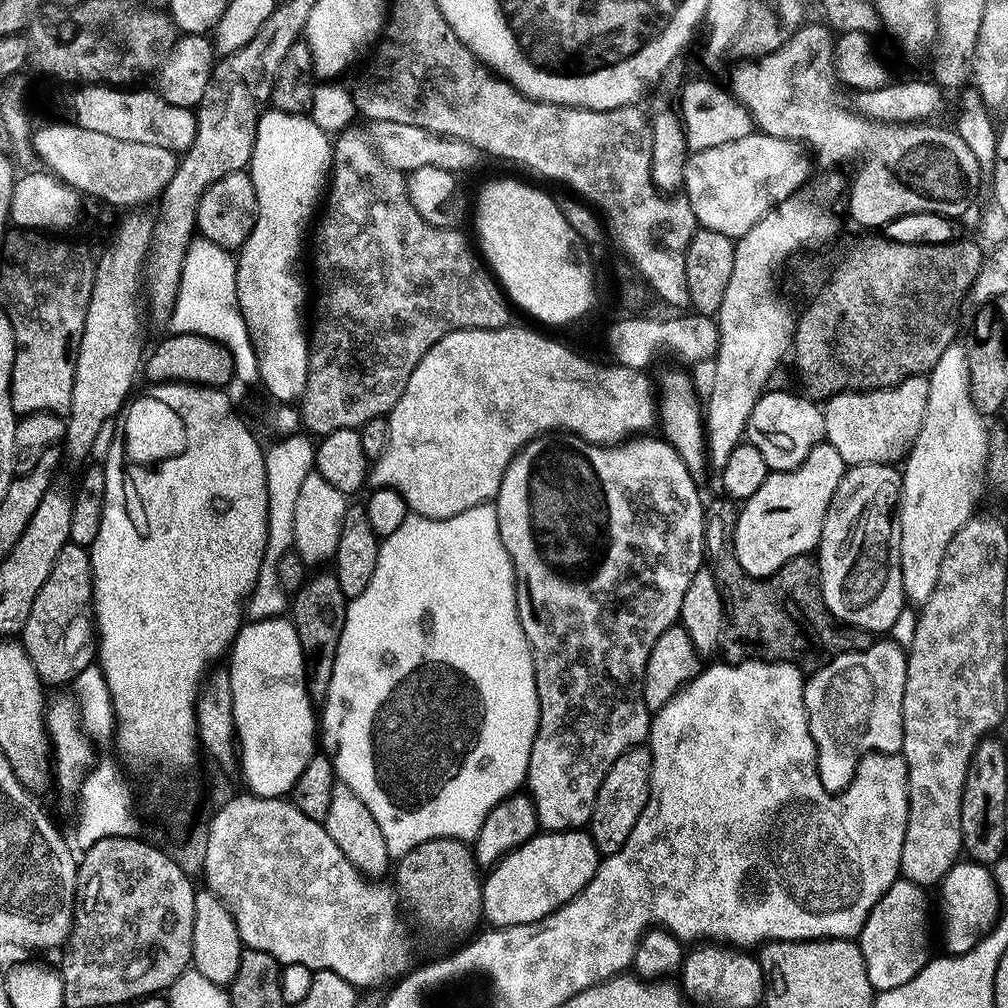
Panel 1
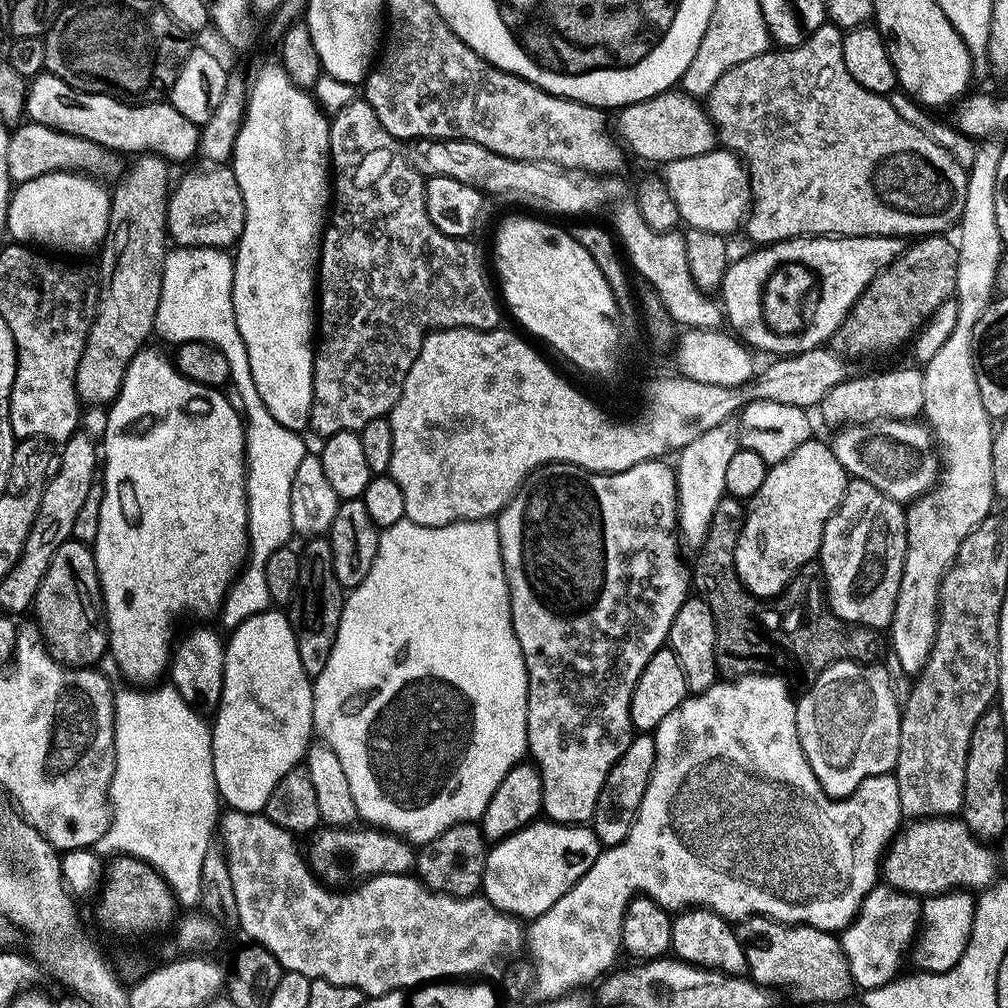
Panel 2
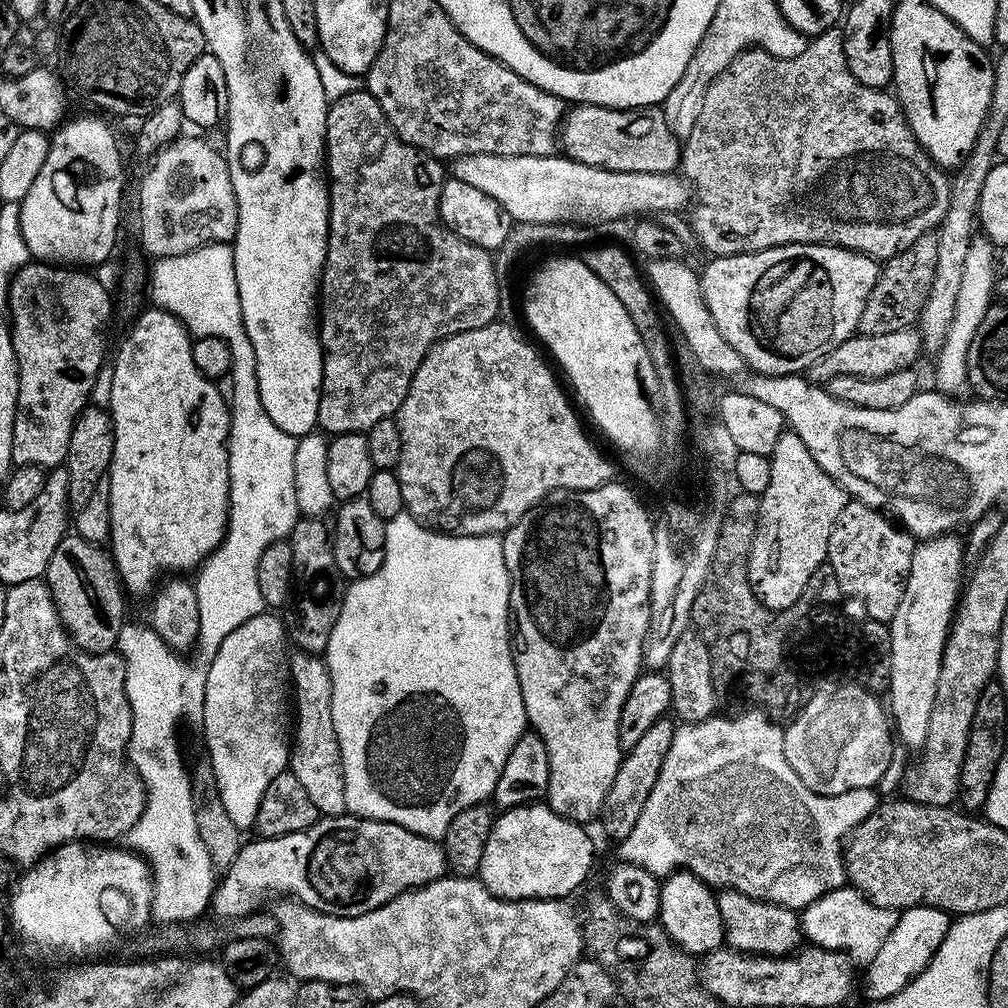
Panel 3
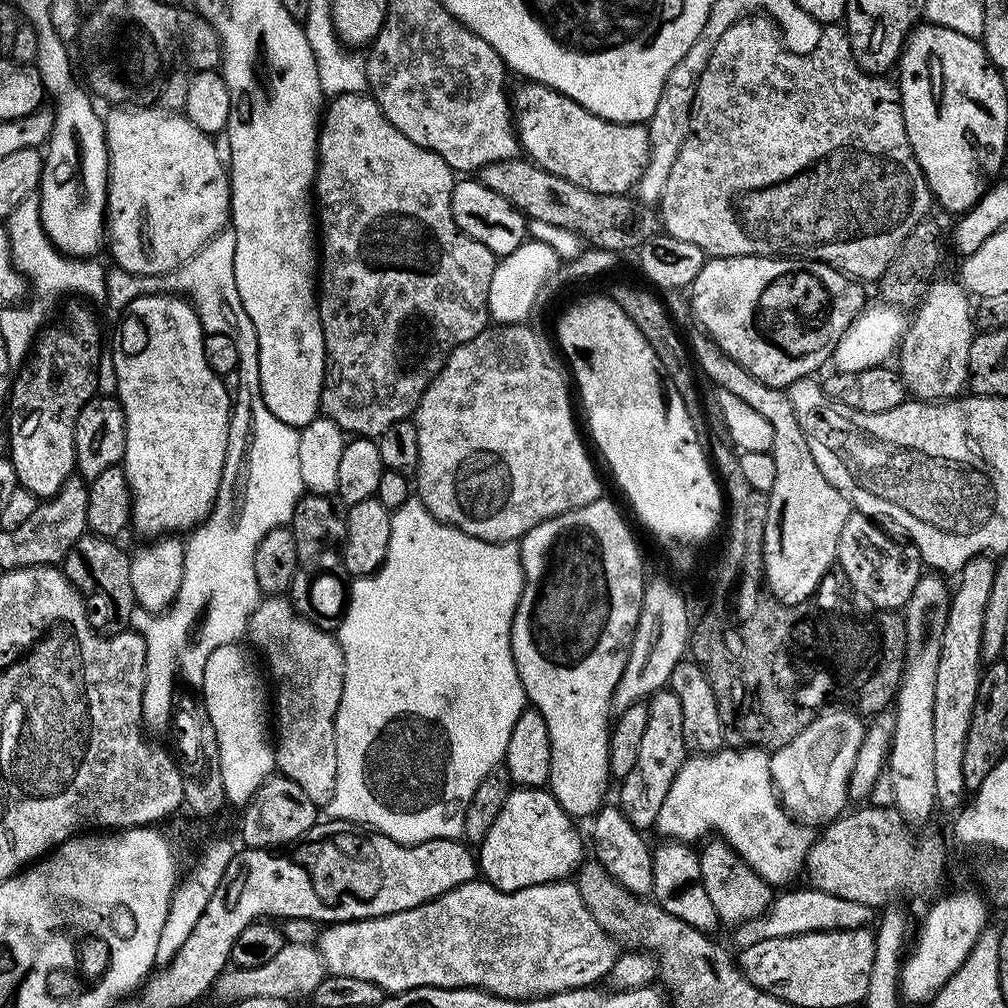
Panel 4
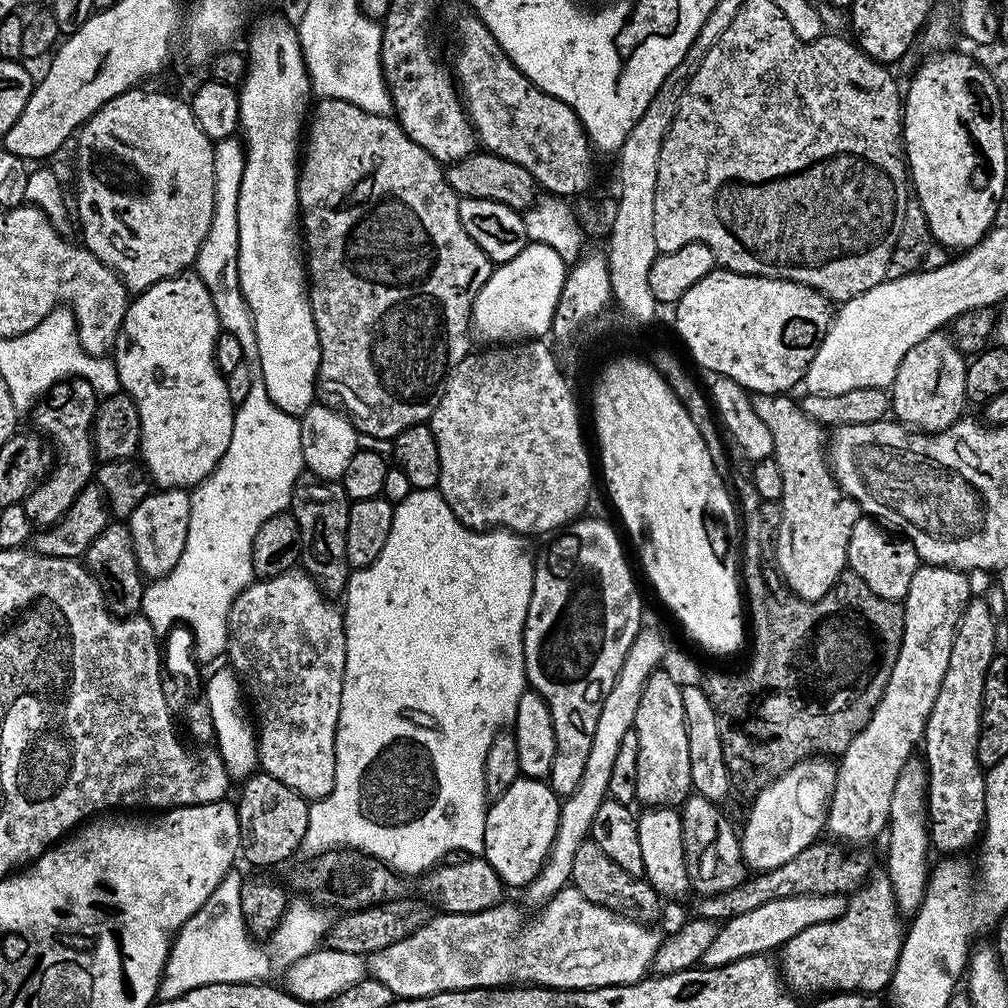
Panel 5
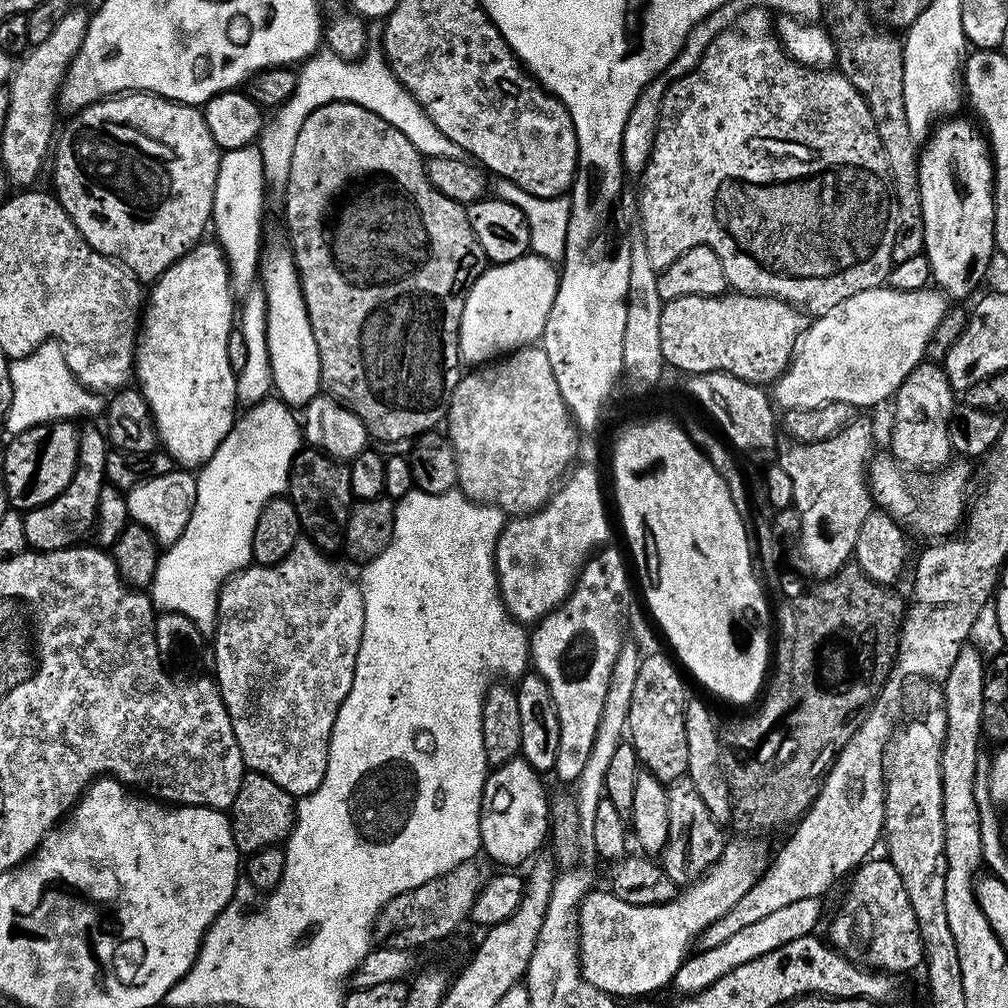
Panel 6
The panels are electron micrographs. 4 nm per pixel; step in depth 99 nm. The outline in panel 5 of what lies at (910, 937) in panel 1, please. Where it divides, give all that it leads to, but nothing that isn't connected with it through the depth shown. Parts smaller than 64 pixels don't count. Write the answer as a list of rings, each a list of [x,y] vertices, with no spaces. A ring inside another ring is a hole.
[[[802,894],[772,899],[754,910],[747,911],[746,914],[732,916],[725,921],[717,929],[716,936],[703,955],[701,963],[705,967],[718,968],[728,965],[731,961],[737,961],[738,958],[775,951],[804,928],[840,917],[847,904],[848,898],[842,894]]]

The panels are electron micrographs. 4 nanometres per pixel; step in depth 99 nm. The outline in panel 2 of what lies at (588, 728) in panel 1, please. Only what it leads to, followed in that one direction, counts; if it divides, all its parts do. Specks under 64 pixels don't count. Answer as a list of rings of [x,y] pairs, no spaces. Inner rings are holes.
[[[663,459],[638,462],[638,466],[630,466],[630,470],[621,472],[587,472],[573,464],[545,464],[536,469],[516,497],[504,507],[495,526],[500,539],[504,577],[508,580],[512,625],[528,675],[528,752],[542,778],[542,812],[554,824],[584,826],[596,813],[596,803],[604,789],[608,771],[618,758],[622,758],[626,746],[632,741],[630,698],[634,686],[638,686],[646,662],[650,662],[659,648],[665,647],[670,622],[674,622],[674,614],[678,614],[682,602],[690,595],[690,576],[684,573],[684,564],[680,561],[682,544],[676,523],[676,473],[673,465]]]

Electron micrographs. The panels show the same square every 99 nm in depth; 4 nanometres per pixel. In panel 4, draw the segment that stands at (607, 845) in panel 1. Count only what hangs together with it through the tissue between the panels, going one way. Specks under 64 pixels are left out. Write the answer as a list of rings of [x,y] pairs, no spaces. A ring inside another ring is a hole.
[[[670,690],[655,692],[647,701],[648,717],[646,734],[642,734],[642,750],[638,750],[638,762],[630,774],[619,781],[620,800],[618,807],[635,828],[648,830],[655,825],[658,810],[666,802],[666,794],[683,766],[690,745],[684,739],[682,730],[682,706],[678,703],[678,694]]]

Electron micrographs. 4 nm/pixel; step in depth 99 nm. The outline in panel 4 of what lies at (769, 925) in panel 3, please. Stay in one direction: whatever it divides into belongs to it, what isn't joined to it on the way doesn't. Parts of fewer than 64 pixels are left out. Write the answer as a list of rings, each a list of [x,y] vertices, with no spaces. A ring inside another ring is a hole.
[[[712,838],[704,846],[705,848],[701,847],[698,852],[700,881],[702,886],[706,886],[706,894],[710,894],[710,902],[714,902],[714,910],[718,914],[720,924],[737,926],[764,915],[774,901],[773,885],[768,884],[745,860],[742,860],[727,840]]]

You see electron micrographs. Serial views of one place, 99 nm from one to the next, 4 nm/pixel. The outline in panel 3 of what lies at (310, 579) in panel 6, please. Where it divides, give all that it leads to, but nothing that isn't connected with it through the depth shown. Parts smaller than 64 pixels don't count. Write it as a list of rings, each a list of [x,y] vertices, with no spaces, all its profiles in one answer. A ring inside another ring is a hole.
[[[297,651],[290,660],[290,688],[294,693],[294,735],[290,740],[290,770],[310,794],[320,816],[346,812],[344,771],[338,734],[332,721],[332,683],[327,663],[319,655]]]

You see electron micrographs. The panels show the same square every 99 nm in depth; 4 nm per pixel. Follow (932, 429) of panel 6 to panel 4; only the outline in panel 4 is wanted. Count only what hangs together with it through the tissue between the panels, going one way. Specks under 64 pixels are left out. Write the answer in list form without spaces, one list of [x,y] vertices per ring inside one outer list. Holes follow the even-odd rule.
[[[955,279],[939,280],[927,289],[916,317],[913,320],[911,317],[905,327],[898,349],[898,371],[904,379],[905,389],[915,399],[929,402],[951,400],[965,391],[974,335],[974,308],[964,285]]]

